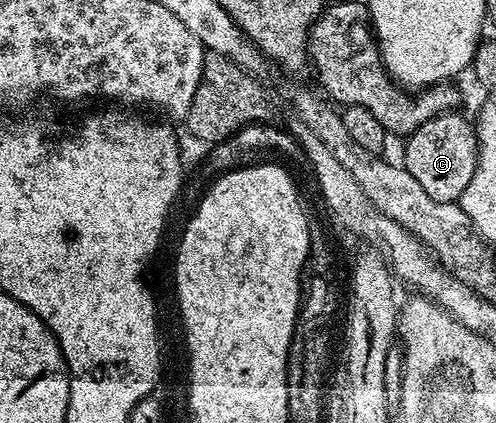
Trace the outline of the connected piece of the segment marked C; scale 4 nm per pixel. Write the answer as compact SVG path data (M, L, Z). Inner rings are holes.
M453 110L430 118L406 140L408 145L404 148L403 167L414 174L418 186L422 186L422 190L426 190L434 202L457 203L466 186L470 186L470 178L474 178L474 170L478 166L480 147L473 121L458 113Z

